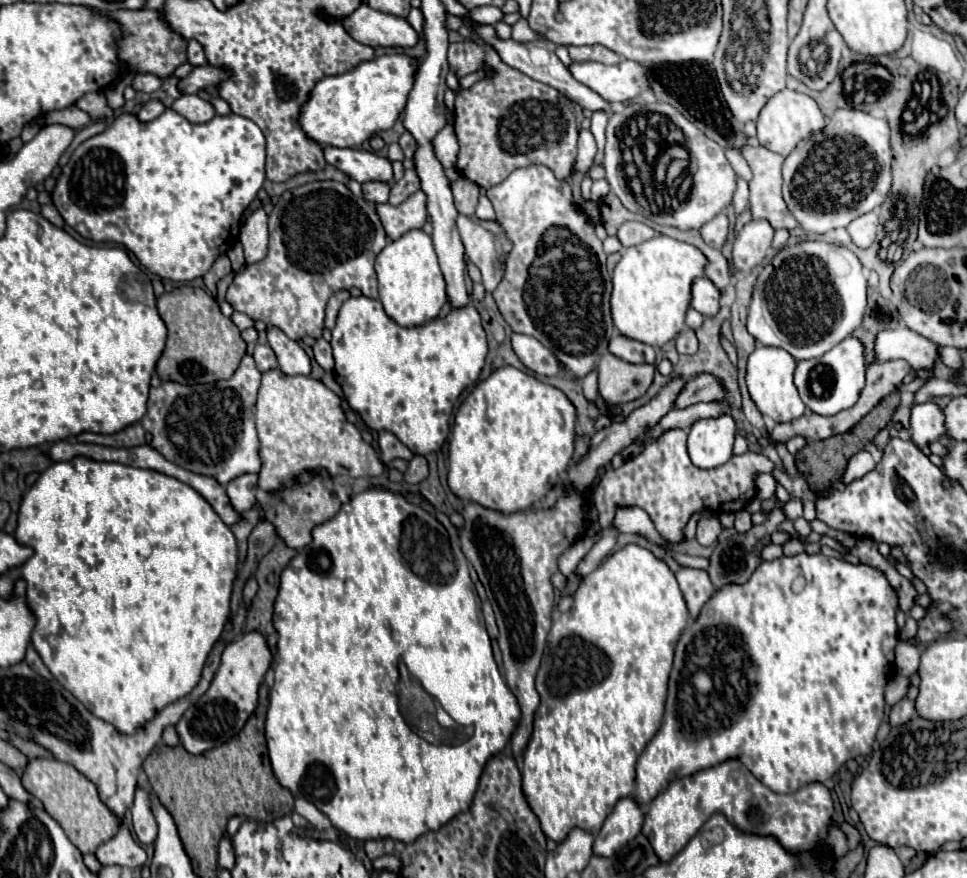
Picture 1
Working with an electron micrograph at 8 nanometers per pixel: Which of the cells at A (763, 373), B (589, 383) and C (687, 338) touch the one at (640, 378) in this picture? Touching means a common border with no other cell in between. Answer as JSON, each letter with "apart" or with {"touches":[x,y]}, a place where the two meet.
{"A":"apart","B":{"touches":[597,382]},"C":"apart"}

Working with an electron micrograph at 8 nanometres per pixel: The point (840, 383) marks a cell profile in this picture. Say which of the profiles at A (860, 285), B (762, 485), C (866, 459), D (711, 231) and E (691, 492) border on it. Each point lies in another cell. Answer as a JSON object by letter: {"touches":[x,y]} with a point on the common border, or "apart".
{"A":{"touches":[826,350]},"B":"apart","C":"apart","D":"apart","E":"apart"}

